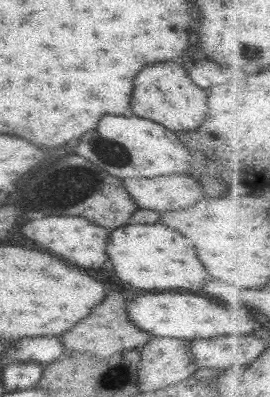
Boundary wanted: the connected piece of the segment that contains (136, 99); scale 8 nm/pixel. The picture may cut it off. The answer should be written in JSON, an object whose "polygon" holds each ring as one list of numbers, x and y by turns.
{"polygon":[[152,63,146,65,138,71,138,75,132,81,134,89,132,89,132,99,130,99,130,111,132,115,142,119,150,119,154,123,160,123,162,127,170,129,176,133,188,131,192,127,196,127,198,123,202,123,204,115,208,113,206,109,206,93,202,89,198,89,188,75,182,71,180,65,176,63]]}

